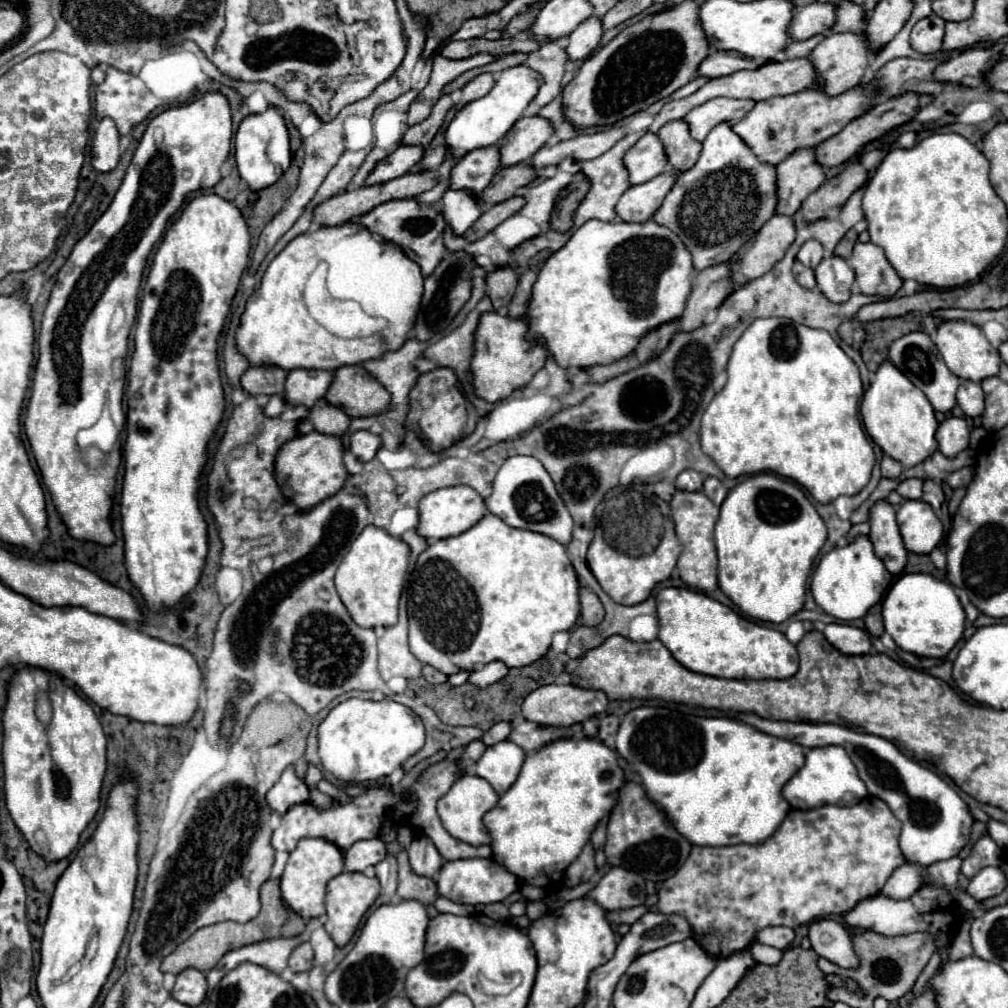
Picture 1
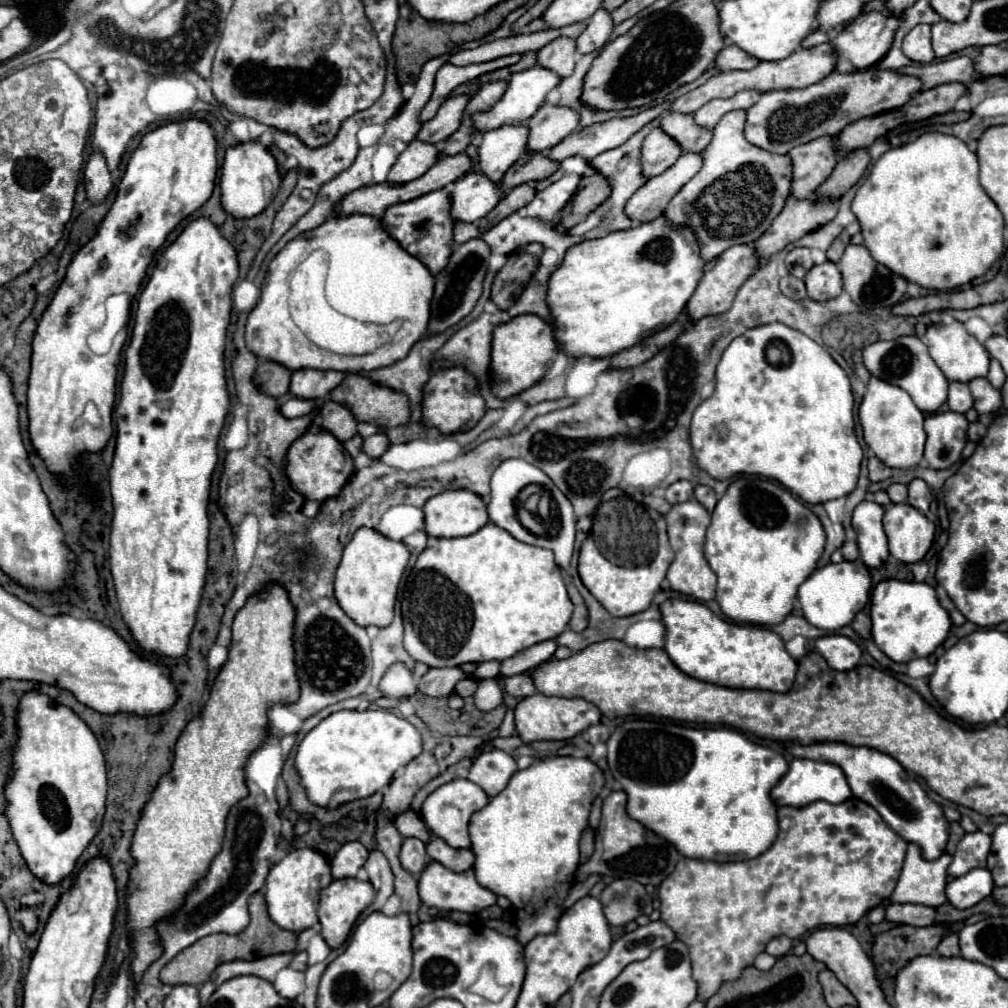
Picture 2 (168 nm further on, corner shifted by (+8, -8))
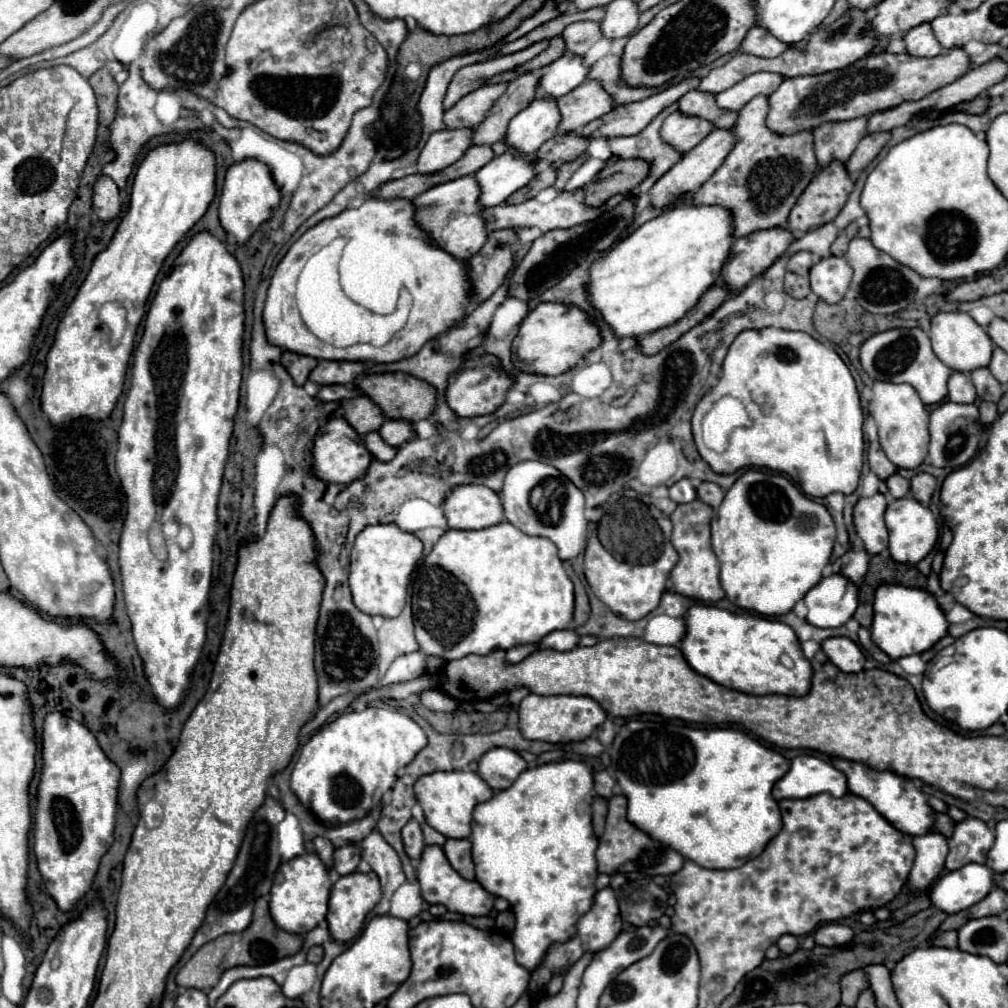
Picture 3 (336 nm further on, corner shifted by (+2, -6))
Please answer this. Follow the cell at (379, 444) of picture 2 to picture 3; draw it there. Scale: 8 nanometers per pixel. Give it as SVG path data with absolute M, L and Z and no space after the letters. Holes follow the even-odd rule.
M386 419L386 421L382 423L382 427L378 429L378 433L380 433L380 437L382 437L388 445L392 445L392 447L400 447L402 443L406 443L408 439L414 437L412 425L410 425L408 421L402 421L402 419L398 419L398 421Z

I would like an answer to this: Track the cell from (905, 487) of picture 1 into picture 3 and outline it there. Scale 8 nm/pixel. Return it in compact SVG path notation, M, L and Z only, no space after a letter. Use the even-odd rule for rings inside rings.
M898 473L890 475L890 477L886 479L886 485L888 485L888 491L890 491L890 495L892 495L894 499L906 497L906 495L910 493L910 481L904 479L904 477L900 477Z

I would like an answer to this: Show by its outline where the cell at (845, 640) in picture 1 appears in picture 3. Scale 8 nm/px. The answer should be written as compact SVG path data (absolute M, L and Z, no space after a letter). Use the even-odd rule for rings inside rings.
M832 637L822 643L826 657L844 673L858 673L864 669L862 649L848 637Z

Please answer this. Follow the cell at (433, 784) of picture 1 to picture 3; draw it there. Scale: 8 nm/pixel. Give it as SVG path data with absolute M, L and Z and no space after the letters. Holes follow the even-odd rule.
M448 839L444 845L444 853L452 867L464 877L474 879L474 863L472 863L472 845L468 839Z

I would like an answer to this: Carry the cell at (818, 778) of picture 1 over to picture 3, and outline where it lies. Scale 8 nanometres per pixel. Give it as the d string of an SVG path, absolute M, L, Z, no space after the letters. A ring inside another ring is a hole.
M798 755L792 761L790 771L772 789L776 801L806 799L820 793L844 797L848 793L848 781L832 763L812 755Z

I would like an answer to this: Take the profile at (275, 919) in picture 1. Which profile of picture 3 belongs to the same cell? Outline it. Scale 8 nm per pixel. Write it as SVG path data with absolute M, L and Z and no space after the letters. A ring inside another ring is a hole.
M260 897L254 905L254 919L248 925L248 929L244 929L242 933L228 933L228 935L220 935L220 939L208 941L204 947L200 947L186 965L180 967L178 975L176 975L176 985L180 987L196 987L196 989L212 989L220 975L236 965L266 965L272 961L278 961L282 957L294 955L302 949L304 939L300 935L288 933L280 927L276 927L276 923L272 921L270 913L268 913L268 901L264 897Z

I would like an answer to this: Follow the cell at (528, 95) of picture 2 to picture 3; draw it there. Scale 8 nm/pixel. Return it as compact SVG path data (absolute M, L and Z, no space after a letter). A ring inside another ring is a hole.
M564 53L554 63L540 69L538 93L542 99L560 99L580 83L584 83L588 69L582 65L582 59L572 53Z

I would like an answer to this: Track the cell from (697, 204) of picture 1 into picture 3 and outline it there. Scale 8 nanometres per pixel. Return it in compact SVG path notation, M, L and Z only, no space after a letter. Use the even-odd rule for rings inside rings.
M758 95L752 101L748 101L738 111L738 121L732 129L732 135L736 139L734 149L728 153L724 163L718 167L718 171L694 193L692 205L718 205L724 207L730 213L732 219L732 237L744 237L760 229L774 229L784 227L788 221L788 213L794 207L800 193L806 189L806 185L814 179L816 173L816 157L812 149L812 133L796 133L792 137L780 137L766 129L764 117L768 113L768 99Z

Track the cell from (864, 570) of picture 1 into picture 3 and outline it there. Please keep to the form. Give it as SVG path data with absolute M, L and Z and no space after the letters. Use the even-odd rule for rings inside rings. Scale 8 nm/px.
M840 573L830 575L806 593L804 603L808 607L808 623L816 627L842 627L858 609L858 585L848 583Z

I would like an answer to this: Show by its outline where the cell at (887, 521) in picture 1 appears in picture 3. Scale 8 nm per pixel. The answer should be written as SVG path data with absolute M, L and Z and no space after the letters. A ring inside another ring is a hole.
M882 493L874 497L862 497L854 507L854 527L860 539L864 541L864 549L870 555L878 555L888 549L888 529L884 523L886 499Z

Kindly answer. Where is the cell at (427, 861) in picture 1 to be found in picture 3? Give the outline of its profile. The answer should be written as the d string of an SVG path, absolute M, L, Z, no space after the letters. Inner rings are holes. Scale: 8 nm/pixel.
M410 819L406 823L406 827L402 829L402 841L404 841L404 847L406 847L406 855L410 859L420 859L422 851L424 851L424 837L422 837L422 831L420 831L420 825Z

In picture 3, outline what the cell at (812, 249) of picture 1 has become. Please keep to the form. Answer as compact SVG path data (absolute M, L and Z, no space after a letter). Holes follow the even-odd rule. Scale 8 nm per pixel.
M798 251L798 253L794 253L794 255L790 257L790 261L788 261L788 271L806 277L808 271L810 271L810 267L812 267L812 263L814 263L814 261L812 261L812 253L810 253L810 251Z

